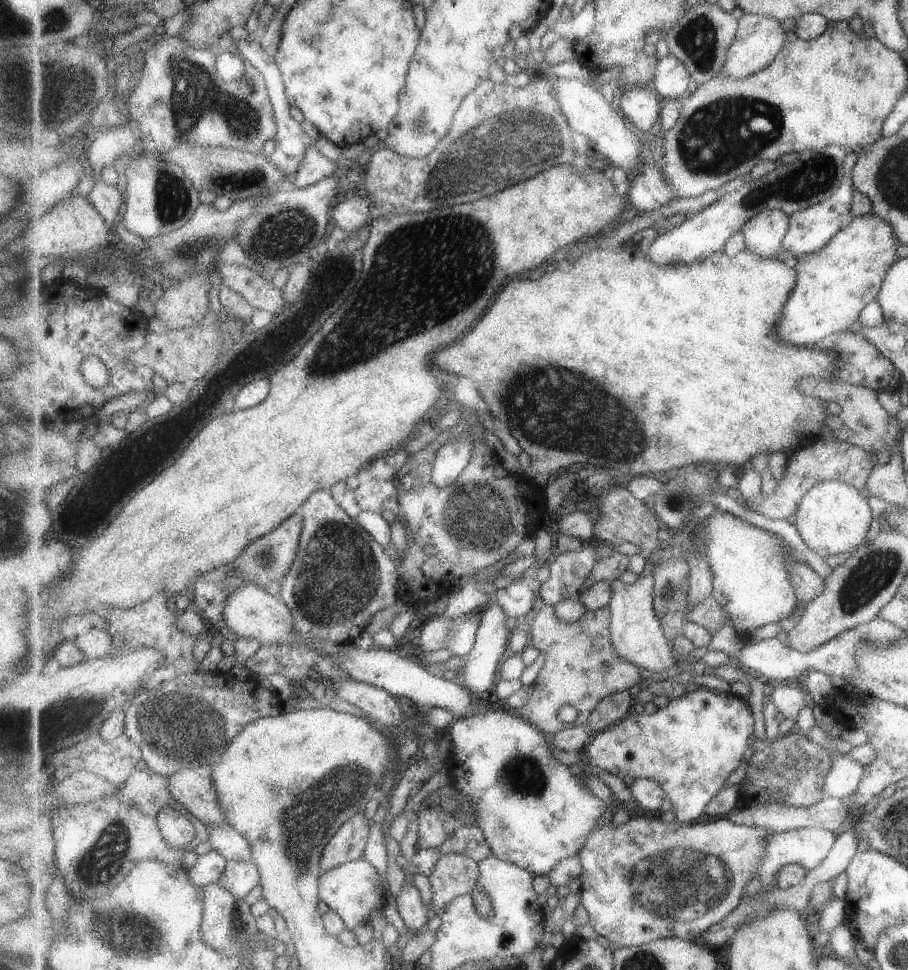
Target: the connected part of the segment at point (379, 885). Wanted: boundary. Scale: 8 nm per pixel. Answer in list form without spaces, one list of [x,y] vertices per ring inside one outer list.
[[[365,858],[349,861],[320,876],[320,900],[344,918],[345,929],[351,932],[363,922],[369,924],[376,910],[385,906],[386,898],[387,886],[382,882],[379,870]]]

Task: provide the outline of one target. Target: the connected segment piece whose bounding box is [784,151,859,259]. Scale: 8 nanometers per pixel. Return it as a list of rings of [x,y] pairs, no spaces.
[[[853,152],[848,153],[844,160],[845,175],[841,186],[835,191],[831,198],[825,202],[813,205],[812,207],[797,211],[790,216],[789,232],[784,238],[784,249],[787,254],[791,254],[795,258],[801,258],[805,255],[812,255],[825,248],[839,232],[843,231],[847,223],[851,222],[852,204],[856,195],[854,180],[852,179],[852,170],[856,166],[859,154]]]

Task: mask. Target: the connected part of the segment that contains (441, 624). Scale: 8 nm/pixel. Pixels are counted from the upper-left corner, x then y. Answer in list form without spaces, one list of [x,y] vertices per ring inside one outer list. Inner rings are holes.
[[[475,608],[453,620],[434,615],[432,619],[428,619],[421,631],[415,654],[447,648],[453,655],[468,655],[475,646],[482,614],[481,608]]]

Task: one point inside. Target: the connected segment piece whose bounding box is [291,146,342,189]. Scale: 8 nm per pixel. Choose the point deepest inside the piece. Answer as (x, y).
(316, 166)

